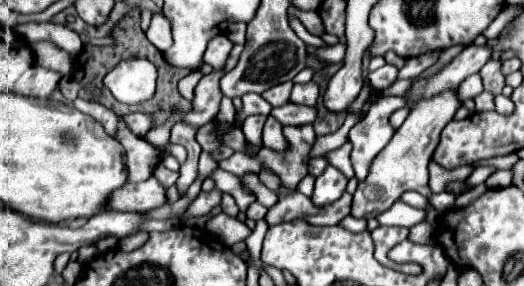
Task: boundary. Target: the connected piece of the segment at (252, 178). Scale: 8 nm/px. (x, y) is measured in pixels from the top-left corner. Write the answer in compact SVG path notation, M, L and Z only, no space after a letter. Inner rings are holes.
M248 174L248 176L244 176L244 182L246 182L246 184L250 186L250 190L256 194L256 198L258 198L258 202L260 202L262 206L272 208L272 206L278 202L278 194L272 192L270 188L262 186L256 174Z

